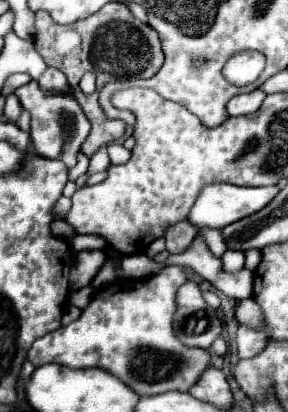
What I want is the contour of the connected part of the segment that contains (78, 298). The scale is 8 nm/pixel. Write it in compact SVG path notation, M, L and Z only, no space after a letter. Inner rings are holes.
M92 287L76 289L76 291L72 291L72 295L70 295L70 303L76 305L76 307L80 307L80 309L84 309L84 307L90 303L90 299L92 299Z

